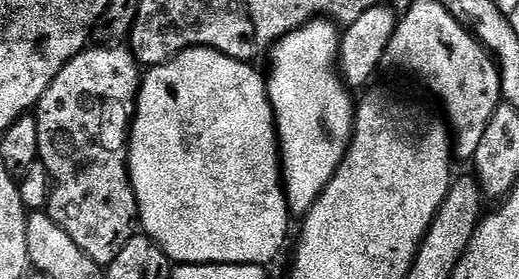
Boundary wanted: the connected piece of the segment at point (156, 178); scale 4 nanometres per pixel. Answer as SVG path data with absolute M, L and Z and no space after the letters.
M190 47L166 63L157 64L141 76L138 101L128 132L128 162L130 184L134 187L138 202L140 227L145 234L171 259L178 263L270 263L282 251L286 234L290 231L292 216L286 204L286 192L282 186L280 170L280 148L278 133L274 125L274 110L270 104L270 94L266 92L266 79L250 67L249 62L229 59L224 53L207 47Z

